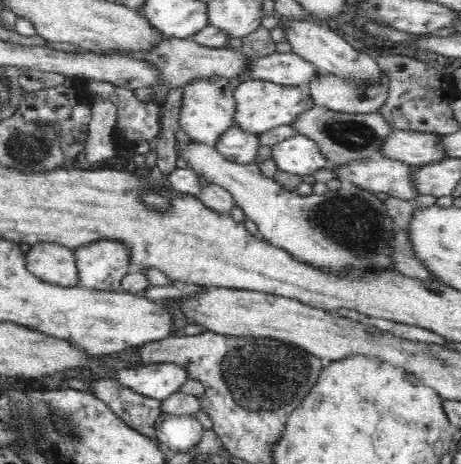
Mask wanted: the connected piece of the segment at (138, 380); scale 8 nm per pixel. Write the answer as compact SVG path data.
M142 363L136 368L119 369L116 373L116 380L123 387L160 400L179 392L188 379L187 370L173 363Z

